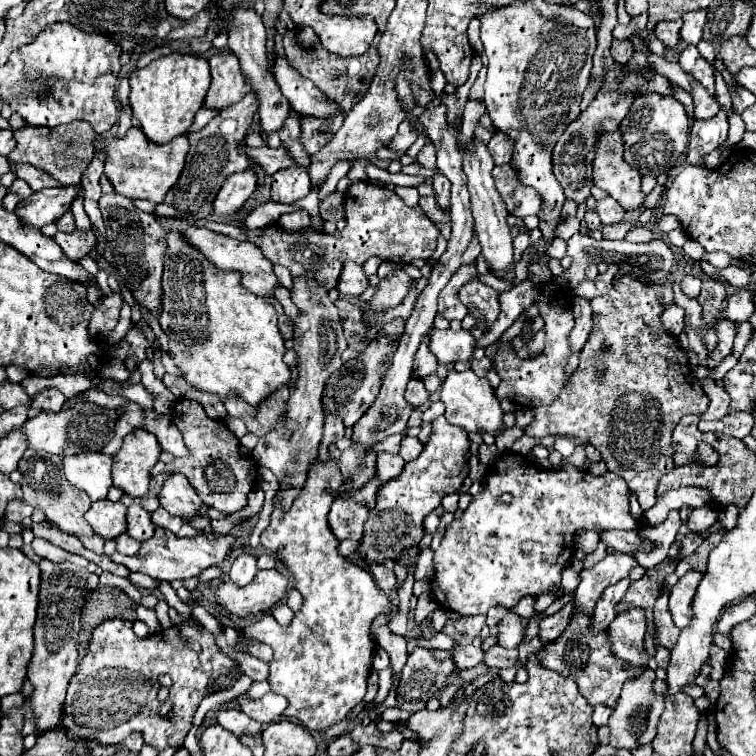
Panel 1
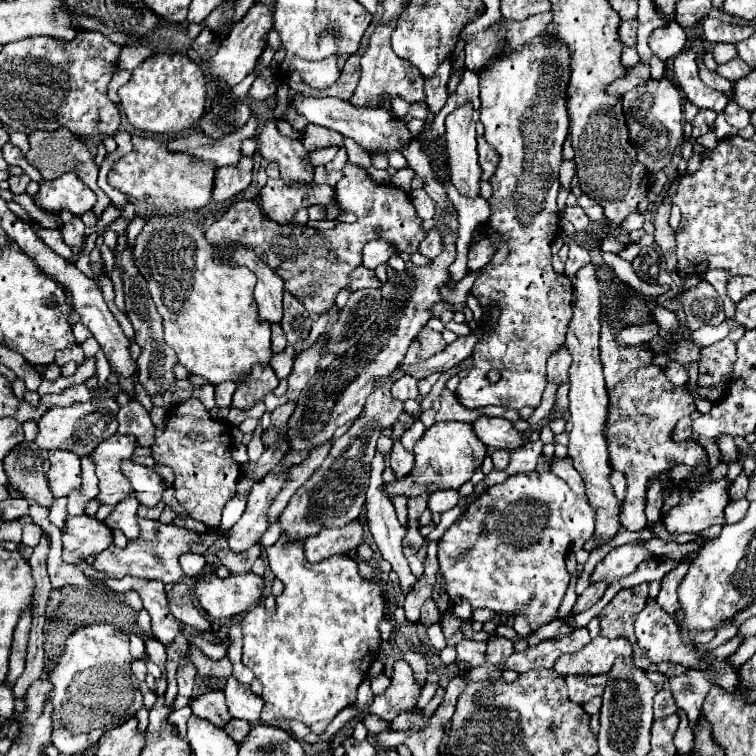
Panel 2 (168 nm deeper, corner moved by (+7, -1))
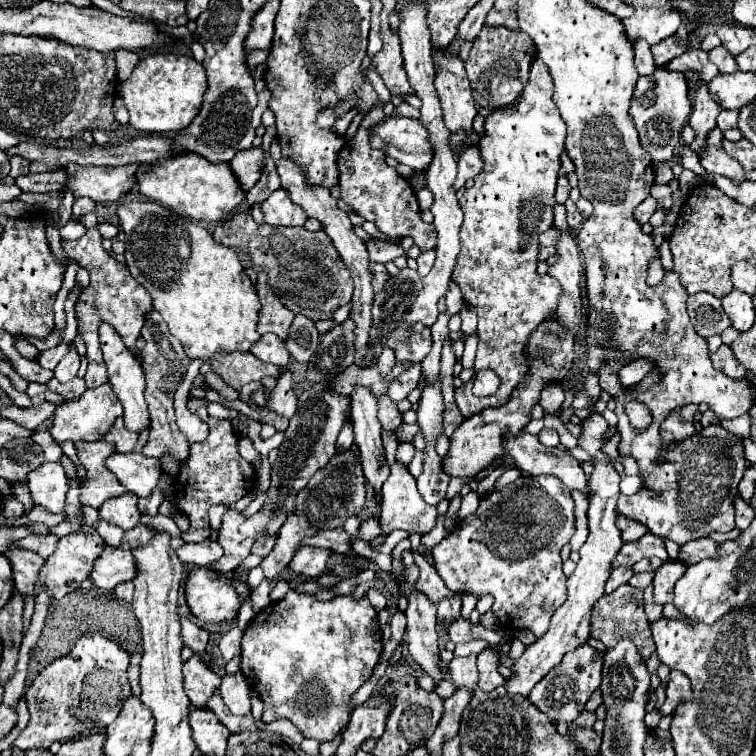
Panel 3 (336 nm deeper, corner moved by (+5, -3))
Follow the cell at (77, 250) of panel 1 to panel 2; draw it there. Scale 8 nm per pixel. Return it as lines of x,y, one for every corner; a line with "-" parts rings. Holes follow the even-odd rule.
74,217
72,221
68,221
68,223
64,223
64,227
60,229
60,233
62,233
62,239
66,241
66,245
76,245
76,247
80,247
82,245
82,241
84,241
84,223
82,223
82,219
80,217

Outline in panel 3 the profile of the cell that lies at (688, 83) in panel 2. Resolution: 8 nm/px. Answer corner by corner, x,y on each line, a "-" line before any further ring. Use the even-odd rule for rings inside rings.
700,83
694,91
694,103
692,103
692,115
690,115
690,127
696,131
696,139
690,143
690,147
700,155
704,143
706,143
706,135
708,131
712,131
716,127
716,117
722,111
722,107
718,105
718,101
714,101
714,97
708,91
706,83

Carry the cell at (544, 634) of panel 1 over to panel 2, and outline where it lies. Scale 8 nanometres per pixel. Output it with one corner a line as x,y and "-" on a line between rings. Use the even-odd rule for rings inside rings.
598,581
598,583
590,583
590,587
582,593
582,595
578,595
578,599
576,599
576,613
582,613
582,611
586,611
586,609
590,609
602,595
604,595
604,591
608,589
608,581

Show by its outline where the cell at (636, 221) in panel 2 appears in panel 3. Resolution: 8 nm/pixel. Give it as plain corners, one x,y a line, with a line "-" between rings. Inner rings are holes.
652,197
644,199
644,201
636,207
636,211
634,211
636,223
638,223
638,225
648,223
648,219
650,219
650,215
656,211
656,207
658,207
658,201
656,201
656,199
652,199

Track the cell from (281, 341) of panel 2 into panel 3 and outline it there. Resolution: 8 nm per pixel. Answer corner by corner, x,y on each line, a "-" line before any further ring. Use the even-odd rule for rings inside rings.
274,333
262,335
258,345
254,345
252,355
256,355
264,363
274,363
274,365
288,365
290,359
290,353
286,351
282,339

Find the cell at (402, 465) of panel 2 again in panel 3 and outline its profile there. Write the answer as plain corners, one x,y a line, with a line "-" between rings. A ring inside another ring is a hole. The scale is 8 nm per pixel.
396,461
392,465
392,473
388,477
388,481
384,483
382,487
382,509
380,509
380,527
382,527
382,533
370,541
372,549
380,549
386,541
386,537
394,531
394,529
406,529
408,533
428,533
434,525
436,525
436,507
428,505
418,489
416,489
416,479
410,475
408,467
400,461

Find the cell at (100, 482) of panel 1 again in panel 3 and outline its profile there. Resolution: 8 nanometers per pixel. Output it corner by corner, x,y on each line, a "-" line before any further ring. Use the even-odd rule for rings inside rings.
60,461
44,463
40,469
28,475
28,487
34,503
44,505
52,513
62,513
70,483
72,479
68,479

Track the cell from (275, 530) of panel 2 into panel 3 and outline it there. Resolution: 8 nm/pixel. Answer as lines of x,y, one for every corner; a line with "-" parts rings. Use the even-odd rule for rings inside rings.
266,578
263,579
261,584
255,588
251,594
252,607
255,613
259,613
262,609
265,609
270,605
270,591
272,589
272,583

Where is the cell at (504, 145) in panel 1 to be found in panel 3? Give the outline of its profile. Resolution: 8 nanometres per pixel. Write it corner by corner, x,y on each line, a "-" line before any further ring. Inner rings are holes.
470,145
462,157
458,159
458,177
454,183
454,189
460,189
466,185
468,179
474,179
476,175
480,175
484,171
484,161
480,157
480,147
478,145

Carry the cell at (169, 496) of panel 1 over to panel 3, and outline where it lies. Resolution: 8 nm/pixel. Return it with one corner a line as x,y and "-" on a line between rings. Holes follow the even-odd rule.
114,453
106,459
106,467
134,495
148,497
160,481
160,461
142,453

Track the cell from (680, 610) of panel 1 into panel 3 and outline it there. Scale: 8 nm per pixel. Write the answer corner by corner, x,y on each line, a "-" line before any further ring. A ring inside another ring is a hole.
666,561
654,573
654,601
660,605
674,603
674,585
686,573
686,565
680,561

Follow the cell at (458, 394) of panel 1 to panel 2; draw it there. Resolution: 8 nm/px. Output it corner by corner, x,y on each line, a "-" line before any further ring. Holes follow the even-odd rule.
480,417
478,421
472,423
478,439
488,445
490,451
494,449
518,449
524,445
528,439
524,433
518,433
512,421
506,419
490,419
490,417

